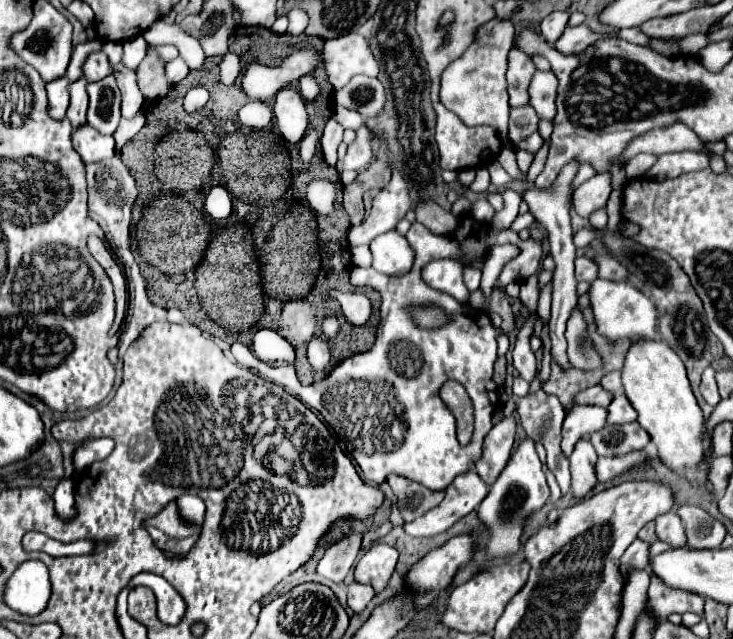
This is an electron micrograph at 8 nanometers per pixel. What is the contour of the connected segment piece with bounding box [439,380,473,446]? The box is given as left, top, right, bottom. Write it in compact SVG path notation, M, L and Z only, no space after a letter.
M447 380L439 390L441 400L451 410L451 414L457 420L457 440L461 446L465 446L471 440L473 434L473 410L469 404L469 398L465 392L459 390L459 382Z

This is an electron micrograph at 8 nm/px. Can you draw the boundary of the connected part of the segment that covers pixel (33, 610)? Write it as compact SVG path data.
M27 560L11 576L9 588L5 590L5 602L11 609L25 616L37 616L45 610L51 598L51 582L47 570L39 560Z

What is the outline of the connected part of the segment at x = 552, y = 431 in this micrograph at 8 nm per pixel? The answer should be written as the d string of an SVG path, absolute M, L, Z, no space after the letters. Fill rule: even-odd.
M543 390L529 394L525 398L517 398L517 406L519 406L519 416L521 416L521 426L525 428L527 436L535 442L541 442L547 450L547 468L553 472L561 494L569 492L569 460L565 458L563 450L561 450L561 426L563 426L563 418L565 418L565 410L561 408L561 402L555 396L545 394Z

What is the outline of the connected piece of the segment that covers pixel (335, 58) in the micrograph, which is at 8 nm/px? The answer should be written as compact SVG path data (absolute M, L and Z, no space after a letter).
M355 32L325 40L321 60L335 91L357 74L377 76L379 72L379 64L375 62L367 40Z

